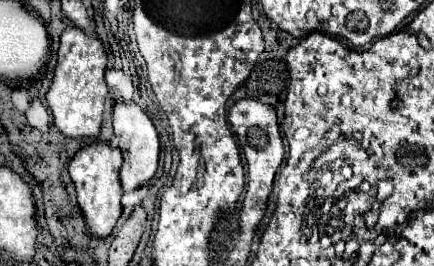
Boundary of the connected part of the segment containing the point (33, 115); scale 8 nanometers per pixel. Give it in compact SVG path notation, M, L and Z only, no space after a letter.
M35 97L33 101L31 101L31 105L27 107L27 111L25 111L25 117L27 117L27 121L29 121L29 125L31 127L35 127L35 129L39 129L39 131L49 131L49 113L47 113L47 109L43 107L43 103Z

